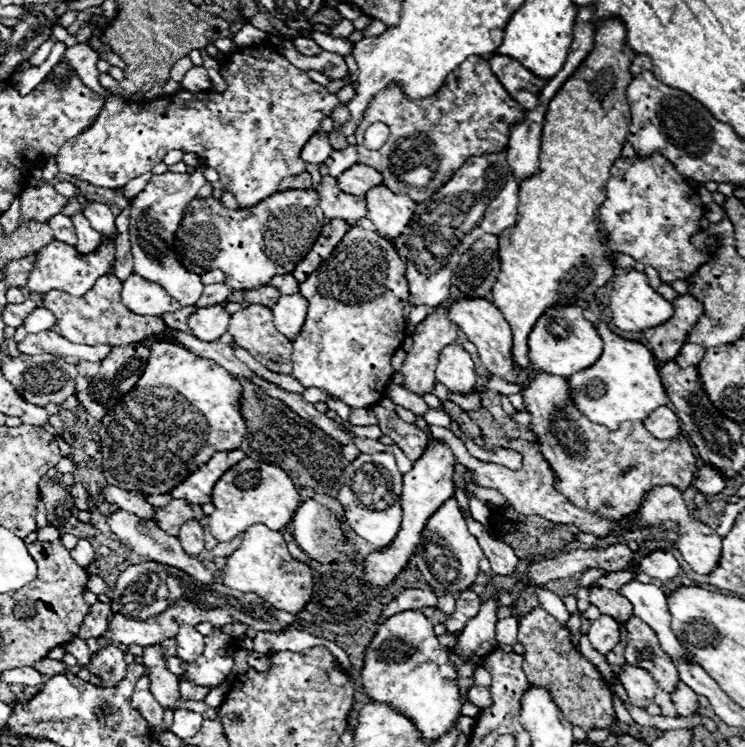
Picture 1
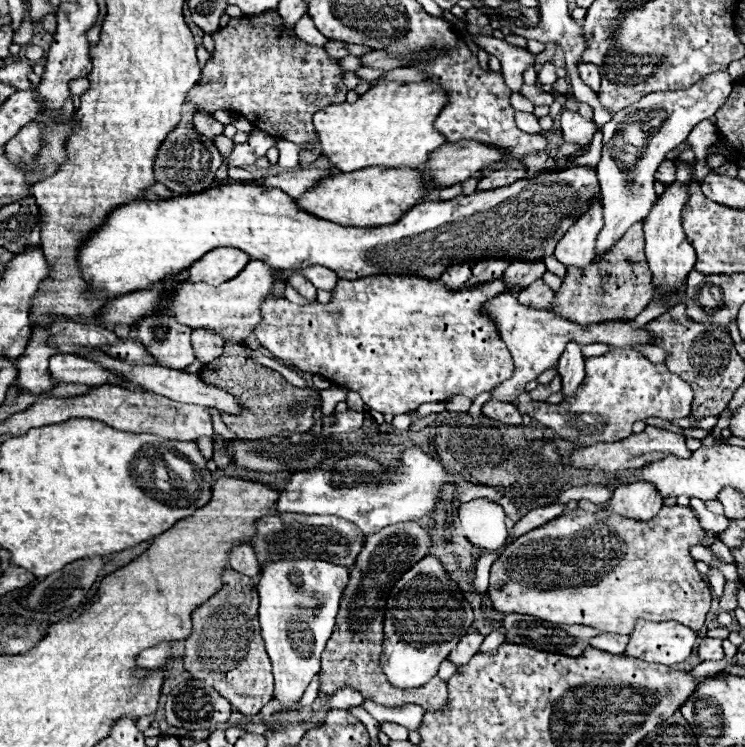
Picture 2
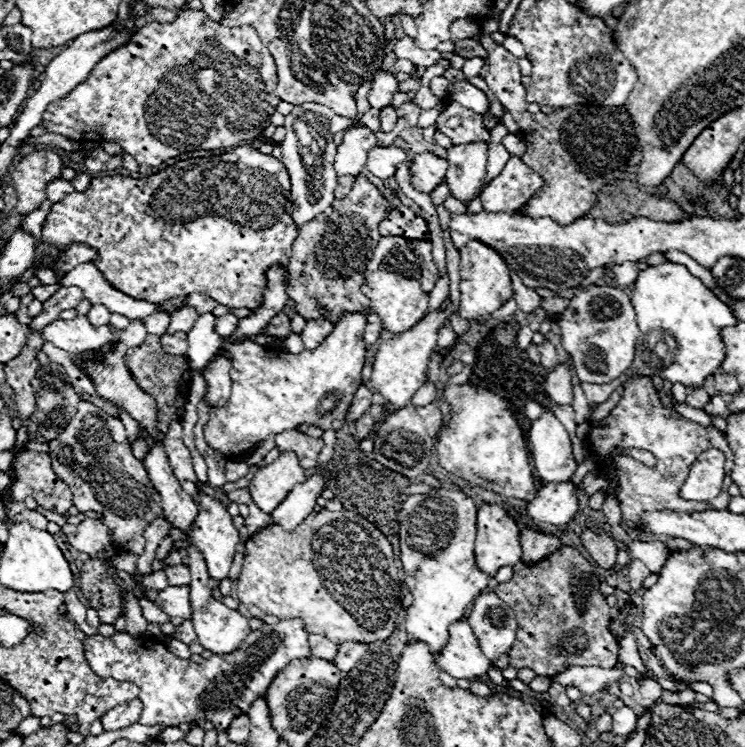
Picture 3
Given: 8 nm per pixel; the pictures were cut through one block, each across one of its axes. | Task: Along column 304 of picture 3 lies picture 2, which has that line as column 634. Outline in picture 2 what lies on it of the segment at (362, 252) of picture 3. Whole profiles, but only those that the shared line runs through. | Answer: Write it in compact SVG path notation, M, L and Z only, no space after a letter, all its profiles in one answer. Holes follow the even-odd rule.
M644 222L630 226L624 238L620 238L620 242L612 246L612 250L604 252L600 258L594 258L592 266L584 270L568 268L562 288L556 292L556 302L552 306L552 312L576 324L596 324L618 318L634 320L656 294L652 284L652 272L644 256L646 242L642 228Z

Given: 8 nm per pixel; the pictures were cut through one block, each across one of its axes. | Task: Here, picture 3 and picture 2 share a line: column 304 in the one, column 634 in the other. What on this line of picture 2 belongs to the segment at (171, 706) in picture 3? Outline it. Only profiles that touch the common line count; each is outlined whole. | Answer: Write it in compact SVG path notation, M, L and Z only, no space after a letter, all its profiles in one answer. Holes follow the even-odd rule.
M638 620L624 654L652 664L674 666L692 654L696 638L698 632L678 622Z

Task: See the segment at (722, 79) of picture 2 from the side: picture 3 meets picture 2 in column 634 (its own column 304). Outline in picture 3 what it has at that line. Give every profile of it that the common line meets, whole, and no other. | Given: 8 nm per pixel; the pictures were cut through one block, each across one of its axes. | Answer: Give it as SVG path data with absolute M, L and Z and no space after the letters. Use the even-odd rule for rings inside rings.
M365 82L358 88L355 97L359 97L358 116L348 120L338 114L334 114L328 106L306 102L302 106L294 106L292 112L286 116L284 128L286 138L280 144L282 148L282 164L286 166L290 180L292 180L292 220L296 226L302 226L310 220L314 220L318 214L322 214L332 202L334 202L334 188L336 188L336 170L334 170L334 158L336 158L336 144L334 134L344 132L350 124L358 124L362 114L370 110L367 95L371 88L371 82Z

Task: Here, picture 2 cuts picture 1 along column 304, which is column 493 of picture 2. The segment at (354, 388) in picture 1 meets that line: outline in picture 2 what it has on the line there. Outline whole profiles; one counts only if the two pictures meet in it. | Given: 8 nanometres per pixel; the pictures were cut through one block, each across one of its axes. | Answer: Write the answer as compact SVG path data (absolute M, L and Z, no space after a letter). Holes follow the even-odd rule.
M396 274L360 278L360 282L340 280L328 304L298 306L286 298L266 298L262 302L262 324L254 328L254 336L276 358L354 390L372 410L396 416L424 402L446 402L452 396L476 398L512 376L512 356L498 334L496 322L482 312L482 306L500 294L518 294L520 290L510 288L502 278L464 290L448 290L440 280L424 282L422 278L396 278Z

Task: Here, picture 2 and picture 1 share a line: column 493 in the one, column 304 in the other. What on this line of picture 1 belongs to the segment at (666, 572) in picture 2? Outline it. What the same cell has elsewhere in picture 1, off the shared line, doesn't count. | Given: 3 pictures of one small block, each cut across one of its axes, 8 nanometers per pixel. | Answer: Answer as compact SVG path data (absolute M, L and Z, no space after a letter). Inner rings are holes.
M256 524L244 532L242 544L226 558L226 566L220 572L220 576L222 576L222 582L232 590L254 592L264 602L270 602L270 606L276 606L278 610L298 612L312 596L314 570L306 564L298 564L290 556L280 532L274 532L262 524Z

